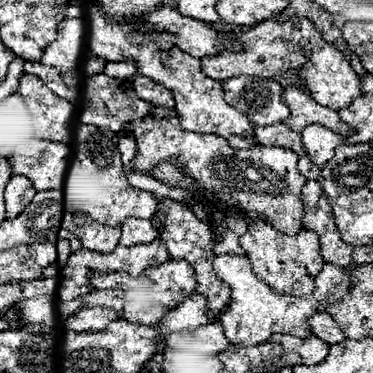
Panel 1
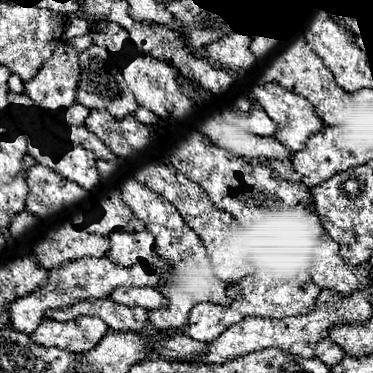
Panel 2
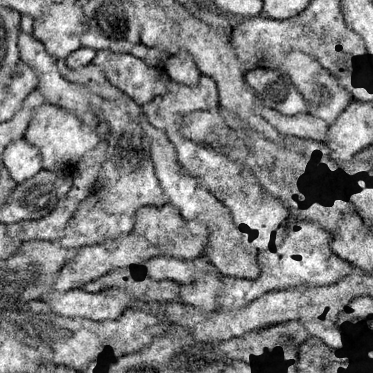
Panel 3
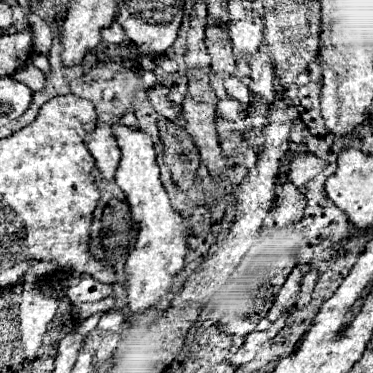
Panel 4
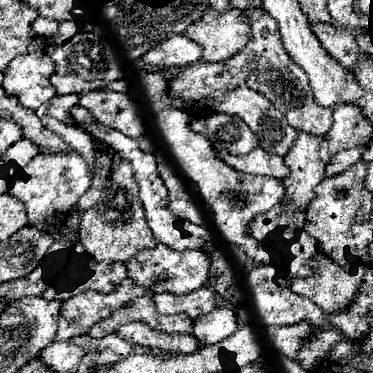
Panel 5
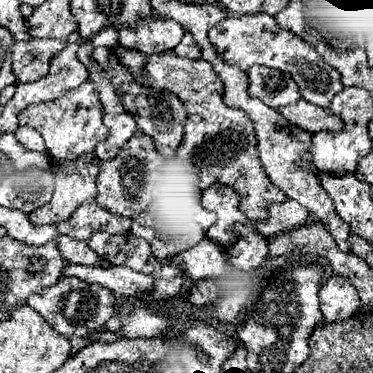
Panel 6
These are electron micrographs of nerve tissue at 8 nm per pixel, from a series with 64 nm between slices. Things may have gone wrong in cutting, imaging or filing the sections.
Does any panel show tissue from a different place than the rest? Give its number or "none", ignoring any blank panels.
4

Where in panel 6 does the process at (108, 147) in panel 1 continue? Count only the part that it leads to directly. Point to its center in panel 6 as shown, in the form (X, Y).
(129, 184)

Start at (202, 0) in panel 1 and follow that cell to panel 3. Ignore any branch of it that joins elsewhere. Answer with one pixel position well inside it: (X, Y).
(242, 0)

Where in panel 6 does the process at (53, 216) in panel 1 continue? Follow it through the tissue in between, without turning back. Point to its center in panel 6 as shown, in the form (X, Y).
(27, 190)

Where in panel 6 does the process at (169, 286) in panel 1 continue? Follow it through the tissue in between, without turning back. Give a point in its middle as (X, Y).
(203, 292)

